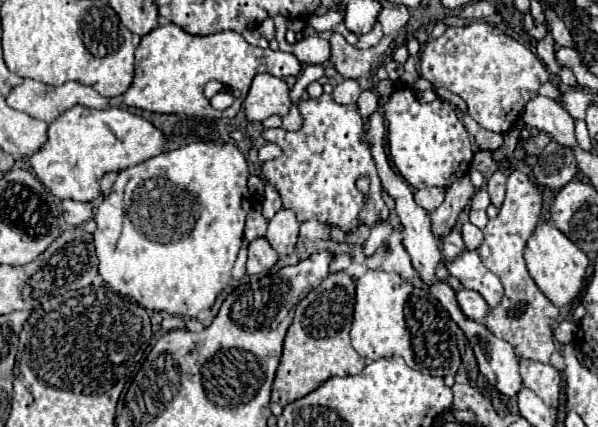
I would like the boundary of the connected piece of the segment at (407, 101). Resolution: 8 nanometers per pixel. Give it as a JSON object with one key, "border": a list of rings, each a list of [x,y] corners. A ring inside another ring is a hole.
{"border":[[[399,86],[383,106],[383,118],[387,122],[387,144],[391,160],[409,186],[449,188],[457,178],[469,172],[473,160],[469,134],[457,118],[457,110],[451,102],[437,98],[433,102],[421,104],[413,88]]]}

